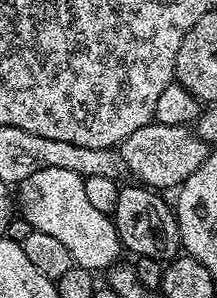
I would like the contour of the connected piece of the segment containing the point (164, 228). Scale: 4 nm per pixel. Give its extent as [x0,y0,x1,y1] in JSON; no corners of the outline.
[110,185,181,261]

